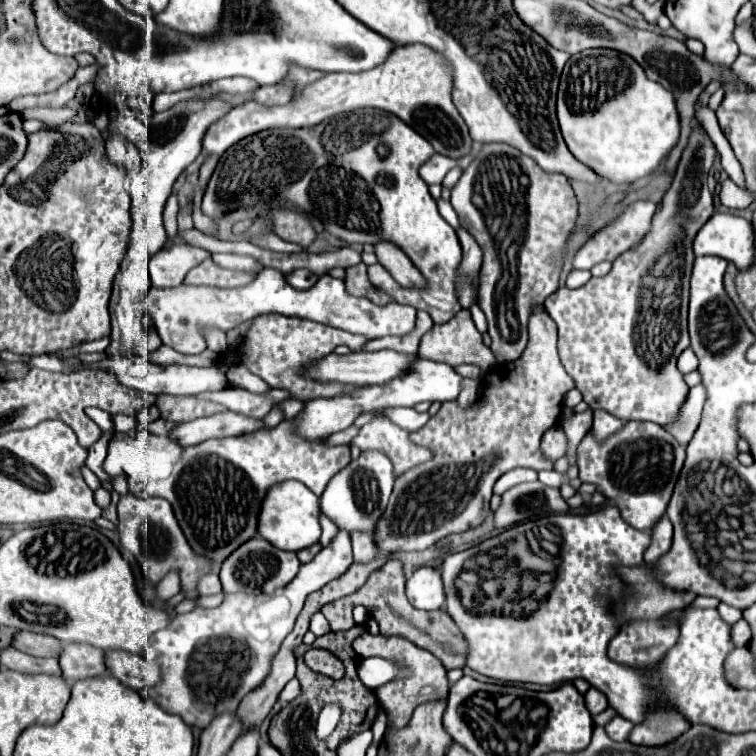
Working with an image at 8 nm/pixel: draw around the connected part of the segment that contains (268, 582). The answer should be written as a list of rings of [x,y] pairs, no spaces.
[[[254,536],[254,540],[248,540],[248,544],[242,544],[242,548],[238,548],[228,560],[222,562],[220,582],[222,582],[222,590],[226,594],[232,594],[232,592],[270,594],[276,588],[286,586],[298,574],[298,568],[300,568],[300,560],[296,558],[296,552],[278,550],[262,536]]]

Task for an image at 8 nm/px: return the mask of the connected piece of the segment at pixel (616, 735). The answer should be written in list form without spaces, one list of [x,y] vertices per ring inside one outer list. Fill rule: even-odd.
[[[616,716],[610,724],[606,724],[606,732],[608,732],[608,736],[610,736],[612,740],[616,740],[616,742],[624,742],[624,740],[628,740],[632,728],[634,728],[634,724],[632,724],[630,720],[622,718],[622,716]]]

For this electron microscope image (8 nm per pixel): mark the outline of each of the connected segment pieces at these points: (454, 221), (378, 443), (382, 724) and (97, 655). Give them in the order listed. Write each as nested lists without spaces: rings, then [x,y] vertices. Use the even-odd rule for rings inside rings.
[[[438,198],[436,202],[438,202],[438,210],[440,210],[442,218],[444,218],[444,220],[446,220],[446,222],[448,222],[452,228],[458,228],[458,226],[460,226],[460,222],[458,222],[458,216],[456,216],[456,212],[454,212],[454,208],[452,208],[450,200]]]
[[[374,416],[366,426],[360,428],[358,436],[352,438],[350,446],[358,446],[362,452],[380,450],[394,464],[394,478],[406,470],[432,460],[432,450],[418,446],[410,440],[410,432],[390,422],[384,416]]]
[[[380,710],[374,724],[372,725],[373,743],[379,745],[383,740],[384,734],[387,729],[387,716],[383,710]]]
[[[64,644],[60,664],[66,682],[94,678],[108,672],[104,650],[90,644]]]

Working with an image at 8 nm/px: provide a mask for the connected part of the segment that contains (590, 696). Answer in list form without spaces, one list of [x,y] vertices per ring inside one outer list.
[[[590,688],[590,690],[584,694],[584,698],[586,698],[586,708],[590,710],[592,716],[596,716],[596,714],[600,714],[600,712],[604,712],[604,710],[608,708],[606,696],[604,696],[600,690],[596,690],[596,688]]]

